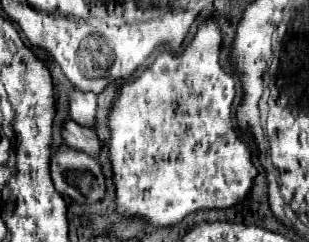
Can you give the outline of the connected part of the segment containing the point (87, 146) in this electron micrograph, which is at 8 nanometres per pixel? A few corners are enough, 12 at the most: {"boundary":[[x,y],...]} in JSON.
{"boundary":[[73,119],[63,121],[63,139],[69,147],[99,155],[97,135]]}

